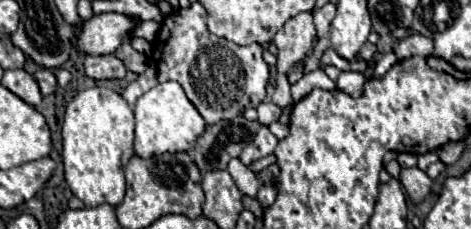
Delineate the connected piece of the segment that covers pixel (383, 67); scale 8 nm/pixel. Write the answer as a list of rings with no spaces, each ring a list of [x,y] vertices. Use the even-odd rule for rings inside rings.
[[[387,52],[387,54],[383,54],[383,58],[377,62],[377,66],[375,66],[375,78],[379,78],[379,76],[383,76],[393,64],[397,62],[397,58],[395,58],[395,54],[393,52]]]

